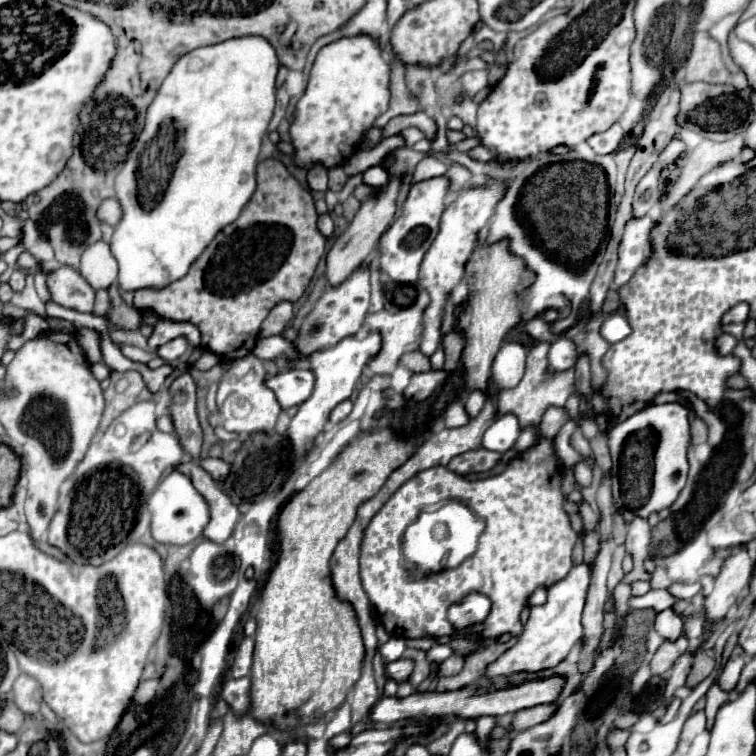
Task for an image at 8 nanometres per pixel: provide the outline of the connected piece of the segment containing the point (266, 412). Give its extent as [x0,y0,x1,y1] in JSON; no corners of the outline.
[216,354,282,432]

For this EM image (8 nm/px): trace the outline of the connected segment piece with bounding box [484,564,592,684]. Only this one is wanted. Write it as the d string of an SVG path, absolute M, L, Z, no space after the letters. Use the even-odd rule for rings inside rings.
M580 564L574 566L568 576L548 588L548 602L536 608L530 608L530 618L524 624L524 630L518 636L518 642L506 650L498 660L488 664L484 672L484 682L492 684L498 678L508 678L518 672L540 672L560 664L572 646L582 638L582 610L588 594L588 584L592 576L592 566Z

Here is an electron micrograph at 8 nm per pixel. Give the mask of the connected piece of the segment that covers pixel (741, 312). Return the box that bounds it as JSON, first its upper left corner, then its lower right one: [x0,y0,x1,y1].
[722,302,750,324]

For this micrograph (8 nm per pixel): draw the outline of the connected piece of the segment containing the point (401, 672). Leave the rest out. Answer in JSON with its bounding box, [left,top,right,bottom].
[384,658,414,682]

